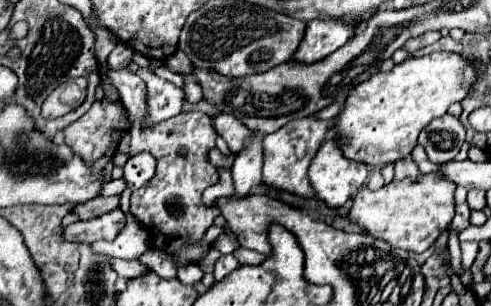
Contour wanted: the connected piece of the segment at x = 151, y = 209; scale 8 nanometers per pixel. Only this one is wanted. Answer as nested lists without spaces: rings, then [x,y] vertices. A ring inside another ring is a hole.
[[[110,68],[108,78],[132,116],[134,128],[130,132],[130,152],[150,152],[158,162],[156,174],[142,188],[132,192],[130,210],[152,234],[152,248],[162,250],[168,256],[176,256],[184,246],[200,242],[206,230],[212,226],[214,218],[220,214],[216,206],[206,208],[202,204],[202,192],[220,180],[218,172],[208,162],[208,152],[216,148],[216,132],[210,126],[210,118],[196,110],[188,110],[154,128],[142,130],[140,122],[142,116],[146,116],[146,84],[138,74],[130,72],[130,68]],[[180,150],[184,150],[184,154],[180,154]]]

